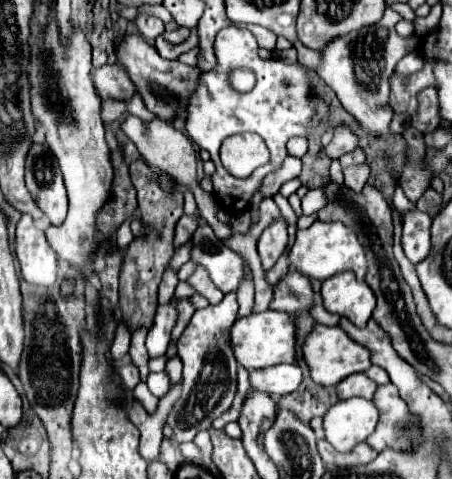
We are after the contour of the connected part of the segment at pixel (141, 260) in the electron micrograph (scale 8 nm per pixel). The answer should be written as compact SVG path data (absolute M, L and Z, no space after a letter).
M143 162L131 164L131 180L137 190L141 218L149 226L153 226L153 230L147 230L145 238L137 238L129 244L119 276L119 310L123 314L127 330L135 332L137 328L149 330L153 326L153 316L157 310L157 286L167 262L173 256L173 228L183 216L183 192L175 190L173 194L169 194L161 190L161 186L157 184L157 174L151 172L149 166Z

